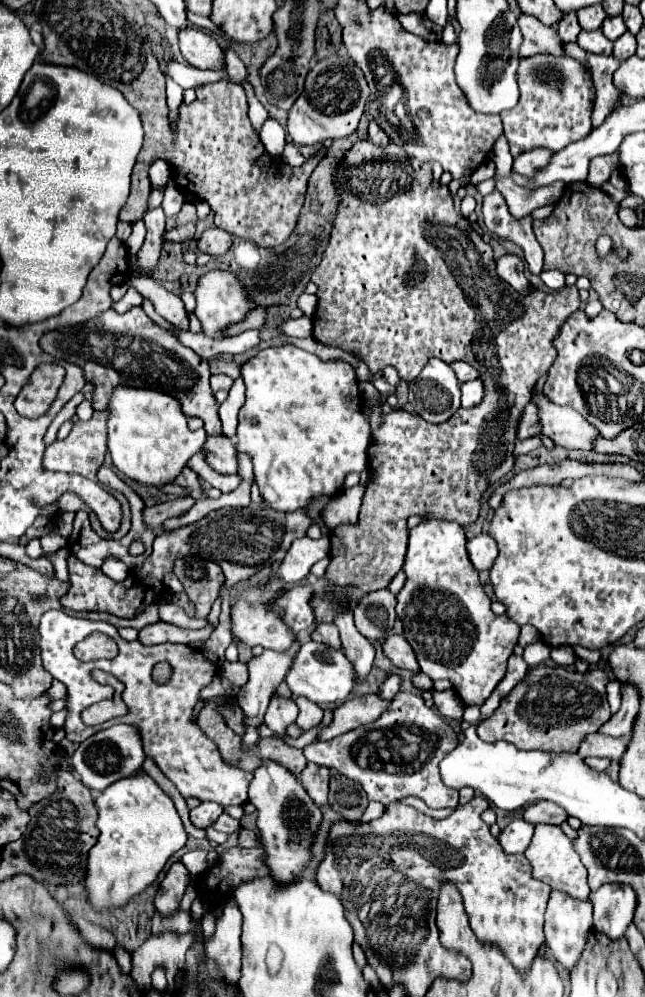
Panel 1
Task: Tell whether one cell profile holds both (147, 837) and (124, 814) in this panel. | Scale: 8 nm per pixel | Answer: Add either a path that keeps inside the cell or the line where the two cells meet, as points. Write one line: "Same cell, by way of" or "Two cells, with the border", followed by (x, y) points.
Same cell, by way of (147, 836)

